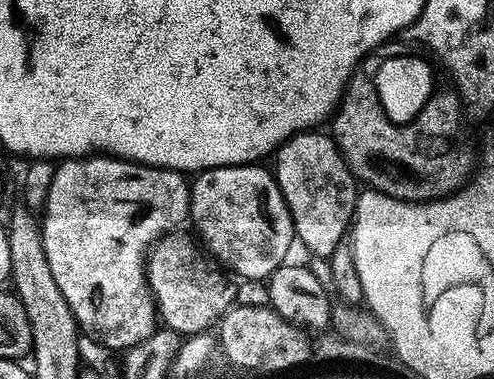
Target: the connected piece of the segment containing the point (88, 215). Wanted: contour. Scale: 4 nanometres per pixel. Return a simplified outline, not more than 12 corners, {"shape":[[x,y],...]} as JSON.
{"shape":[[113,157],[52,171],[48,269],[114,353],[160,327],[142,255],[190,214],[181,171]]}

